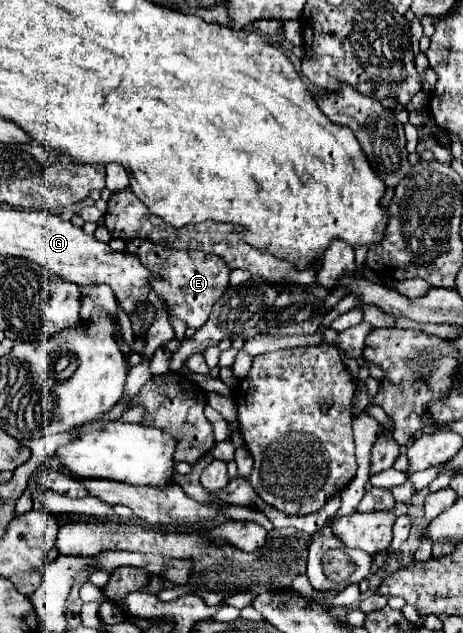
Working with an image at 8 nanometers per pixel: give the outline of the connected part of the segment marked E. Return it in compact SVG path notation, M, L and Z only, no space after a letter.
M135 237L127 241L125 253L135 255L151 273L151 287L153 291L167 301L169 313L183 319L189 327L199 329L209 313L215 301L225 293L229 285L229 265L215 253L205 253L205 251L195 251L195 249L169 249L151 243L149 239Z

